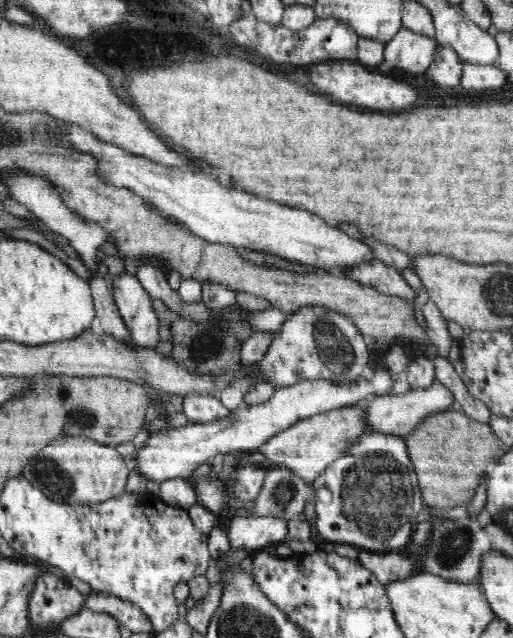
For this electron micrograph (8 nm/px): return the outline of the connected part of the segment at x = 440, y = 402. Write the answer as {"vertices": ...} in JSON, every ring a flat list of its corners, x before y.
{"vertices":[[434,379,430,387,424,390,408,389,406,392,397,395,384,395,374,397,372,400,364,401,368,408,368,426,373,433,388,433,404,438,415,429,415,426,431,414,440,411,450,411,448,408,454,404,455,396,452,391]]}

